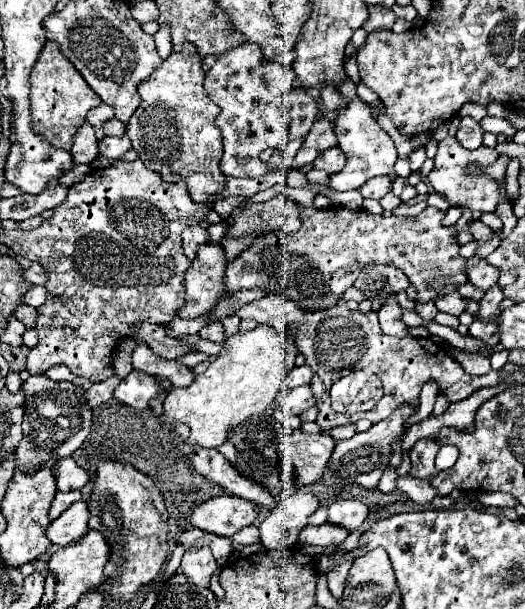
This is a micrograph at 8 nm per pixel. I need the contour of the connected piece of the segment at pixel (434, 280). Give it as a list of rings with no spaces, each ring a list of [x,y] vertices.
[[[303,208],[303,224],[295,234],[271,232],[257,236],[225,272],[229,294],[265,286],[307,310],[337,306],[343,292],[355,282],[367,264],[391,264],[401,268],[417,290],[417,302],[435,302],[467,284],[465,258],[459,254],[455,230],[441,224],[445,212],[425,208],[417,216],[375,216],[367,210]]]

